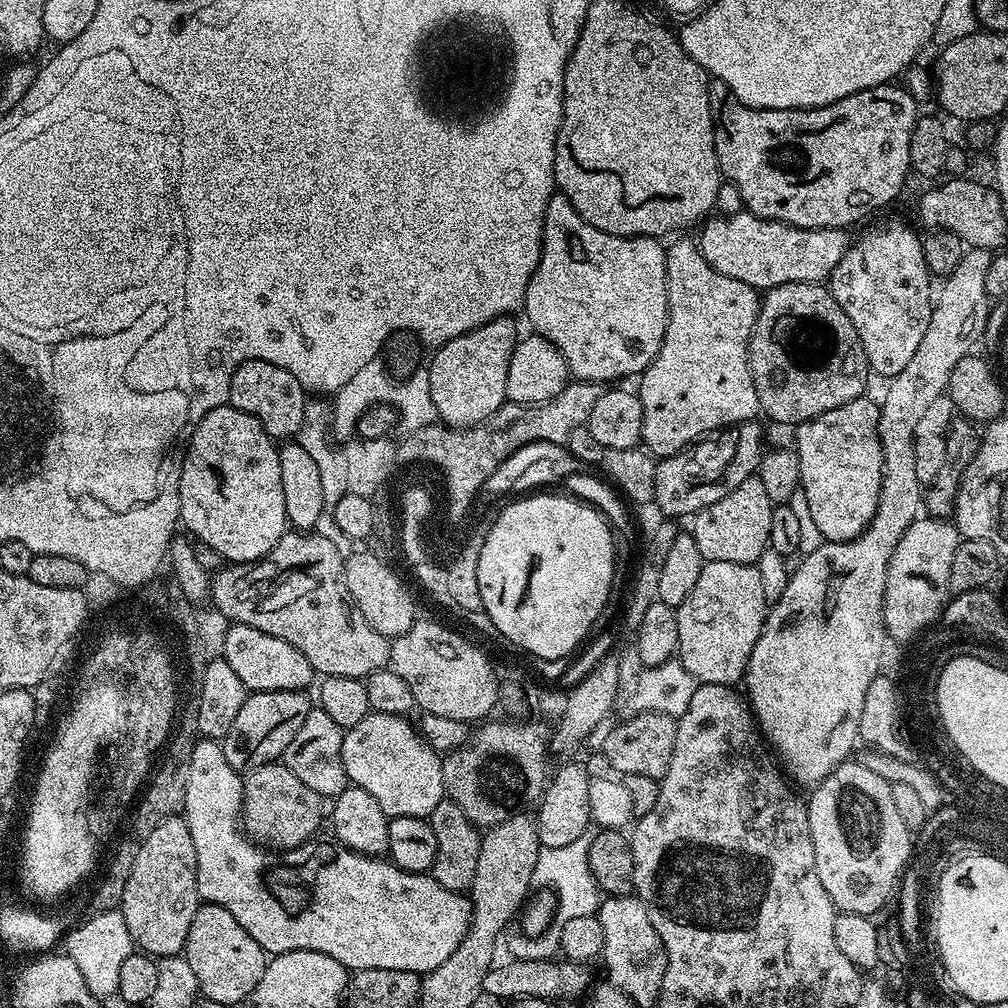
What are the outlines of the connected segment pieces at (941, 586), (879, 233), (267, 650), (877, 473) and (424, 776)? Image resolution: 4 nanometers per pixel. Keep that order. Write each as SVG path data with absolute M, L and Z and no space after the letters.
M927 514L913 520L892 551L886 574L884 595L884 627L893 641L919 637L925 620L935 624L949 599L950 565L962 537L955 523L948 518Z
M892 224L889 228L876 228L873 232L864 232L849 243L846 254L838 266L834 266L830 277L832 296L846 310L846 318L854 322L858 338L866 350L869 369L883 378L891 378L910 363L910 358L922 343L922 334L926 334L932 317L934 303L934 283L926 266L924 241L912 228L904 224Z
M232 624L226 634L223 660L230 662L234 674L242 678L249 693L269 692L270 690L307 689L308 683L314 679L310 662L306 662L306 654L302 650L294 650L290 642L282 642L282 638L274 638L274 634L266 634L262 630L254 630L254 626Z
M867 395L838 410L826 410L795 429L794 451L800 459L800 487L806 492L811 517L828 542L853 540L874 518L884 477L884 447L880 444L880 405Z
M369 711L358 726L347 729L342 742L342 766L346 770L349 781L355 787L366 790L378 806L382 806L385 816L423 816L431 817L432 812L446 798L444 791L444 775L442 766L444 761L441 753L437 752L424 740L417 725L411 719Z

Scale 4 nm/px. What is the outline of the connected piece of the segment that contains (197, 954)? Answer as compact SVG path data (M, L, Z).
M201 903L190 923L182 951L183 958L190 962L194 978L198 978L199 995L206 1000L222 1002L225 1006L240 1004L251 997L252 991L264 973L266 953L242 926L234 919L234 914L217 904Z

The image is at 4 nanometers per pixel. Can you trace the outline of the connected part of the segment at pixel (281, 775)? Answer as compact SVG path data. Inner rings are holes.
M283 762L264 764L243 777L242 828L253 840L276 850L296 848L313 839L320 828L322 798L310 786L290 774Z

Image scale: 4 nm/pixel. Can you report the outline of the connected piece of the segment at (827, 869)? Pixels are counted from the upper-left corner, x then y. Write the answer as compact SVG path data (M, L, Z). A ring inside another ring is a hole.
M845 762L838 765L828 777L811 789L812 797L807 797L808 817L810 818L810 838L814 838L814 862L818 866L818 878L826 886L826 894L835 902L841 912L853 912L872 916L887 902L893 899L900 883L896 872L907 855L908 840L905 833L908 827L894 806L892 785L886 783L874 770L866 770L862 762Z

